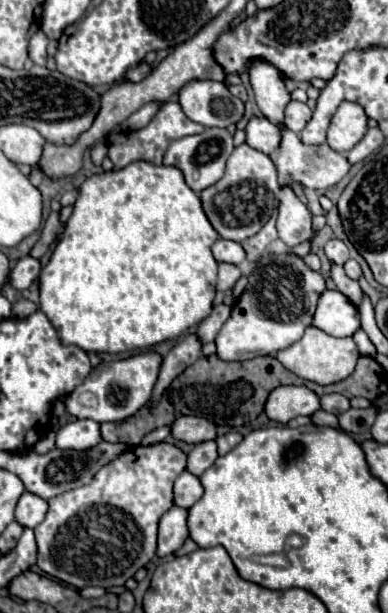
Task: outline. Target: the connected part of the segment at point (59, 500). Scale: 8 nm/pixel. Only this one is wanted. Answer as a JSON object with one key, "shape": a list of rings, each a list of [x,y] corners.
{"shape":[[[163,441],[151,447],[135,445],[125,451],[113,463],[105,465],[89,485],[77,487],[69,493],[57,495],[49,499],[49,511],[41,525],[35,527],[37,537],[37,567],[73,587],[115,587],[123,585],[127,579],[135,575],[137,569],[145,567],[147,561],[155,555],[157,547],[157,523],[159,517],[173,507],[173,481],[185,469],[185,451],[175,443]]]}

